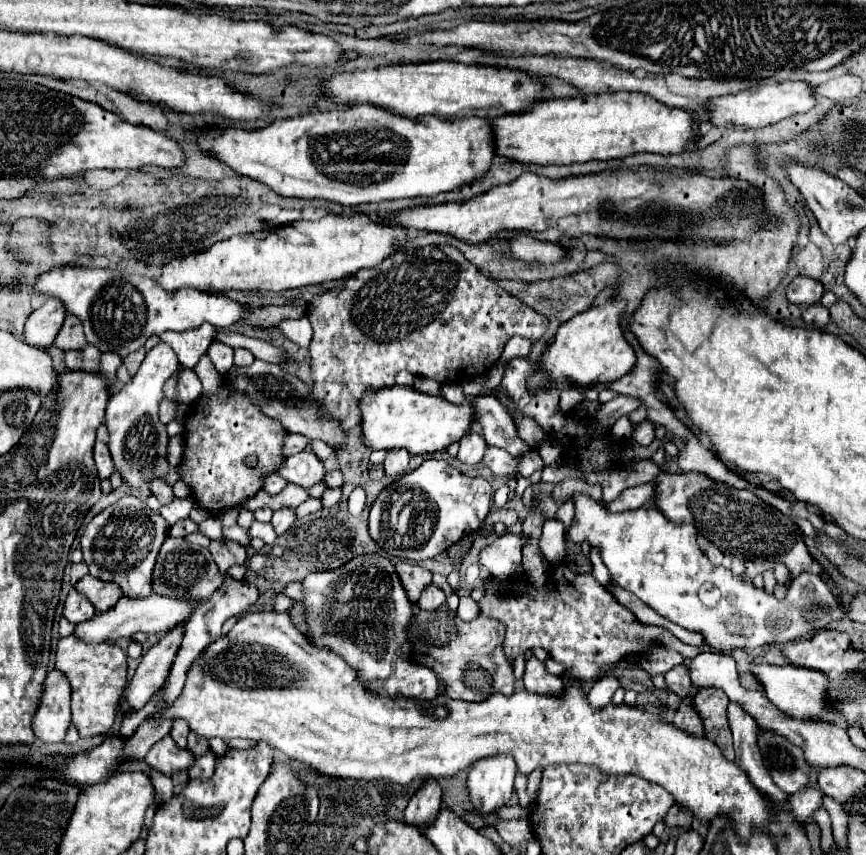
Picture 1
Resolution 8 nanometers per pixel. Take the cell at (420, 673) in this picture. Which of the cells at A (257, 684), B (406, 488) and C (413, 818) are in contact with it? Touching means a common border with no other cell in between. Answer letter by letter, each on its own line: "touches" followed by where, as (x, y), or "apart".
A: touches (361, 677)
B: touches (388, 556)
C: apart

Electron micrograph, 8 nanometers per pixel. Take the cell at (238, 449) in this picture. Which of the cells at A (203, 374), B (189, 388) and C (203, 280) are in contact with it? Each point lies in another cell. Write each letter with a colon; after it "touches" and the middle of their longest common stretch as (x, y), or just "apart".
A: touches (217, 391)
B: touches (195, 400)
C: apart

